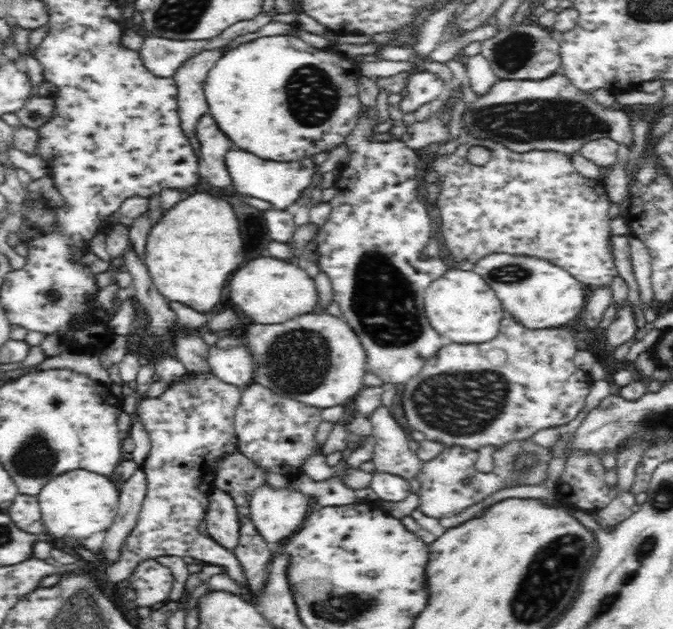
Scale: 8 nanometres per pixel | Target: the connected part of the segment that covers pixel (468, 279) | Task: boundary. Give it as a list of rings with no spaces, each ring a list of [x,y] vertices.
[[[450,270],[442,278],[434,280],[424,291],[423,301],[432,328],[456,344],[490,342],[498,336],[506,311],[496,292],[482,280],[482,276],[470,270]]]

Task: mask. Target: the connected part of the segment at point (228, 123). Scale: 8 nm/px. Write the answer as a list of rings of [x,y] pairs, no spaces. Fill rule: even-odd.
[[[271,36],[262,37],[239,44],[226,51],[226,54],[214,64],[205,80],[205,95],[211,111],[211,115],[216,119],[218,126],[228,135],[234,144],[237,144],[244,151],[252,152],[256,156],[264,156],[266,160],[298,160],[302,156],[313,156],[318,152],[334,149],[344,142],[345,136],[352,130],[356,124],[357,113],[361,108],[361,101],[358,98],[358,87],[356,79],[361,74],[359,66],[341,54],[332,47],[318,50],[313,48],[299,37],[294,36]]]

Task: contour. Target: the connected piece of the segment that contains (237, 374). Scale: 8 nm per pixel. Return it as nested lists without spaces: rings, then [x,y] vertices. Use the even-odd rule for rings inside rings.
[[[226,336],[210,347],[208,363],[221,383],[243,388],[253,378],[253,358],[247,346],[235,336]]]

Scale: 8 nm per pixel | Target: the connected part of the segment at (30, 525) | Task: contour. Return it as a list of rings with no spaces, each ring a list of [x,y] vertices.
[[[18,493],[7,513],[18,525],[18,528],[36,535],[46,533],[46,527],[40,519],[40,507],[38,507],[35,496],[24,496],[24,494]]]

